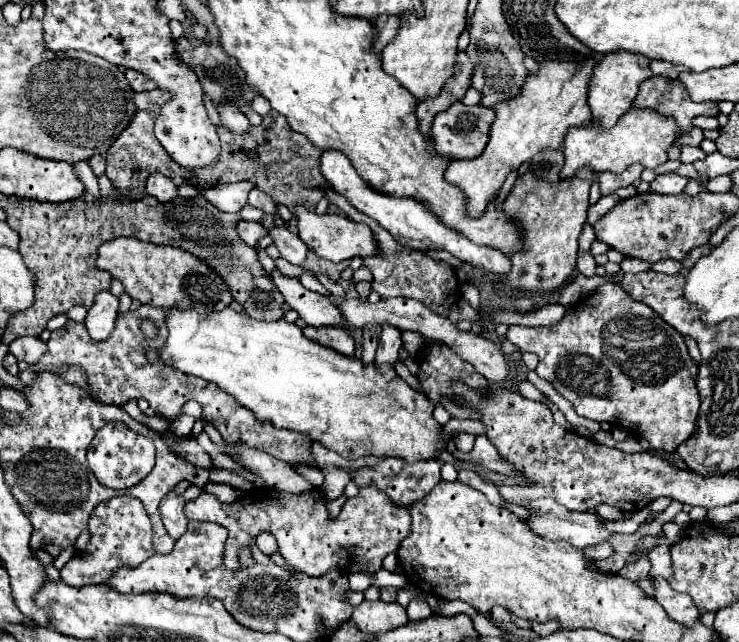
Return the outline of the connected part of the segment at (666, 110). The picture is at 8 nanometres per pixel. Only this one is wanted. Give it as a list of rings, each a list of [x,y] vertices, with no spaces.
[[[652,76],[640,84],[640,92],[634,100],[636,108],[652,108],[658,114],[674,116],[680,134],[690,130],[690,120],[696,114],[716,116],[718,104],[714,102],[692,102],[684,84],[680,80],[670,80],[664,76]]]

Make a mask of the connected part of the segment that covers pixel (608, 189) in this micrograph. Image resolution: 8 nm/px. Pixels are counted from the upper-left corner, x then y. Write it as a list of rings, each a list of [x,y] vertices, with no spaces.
[[[632,164],[632,166],[628,166],[622,172],[604,172],[604,174],[598,174],[598,182],[600,182],[602,194],[612,194],[618,188],[624,188],[624,186],[632,184],[634,180],[640,178],[642,170],[644,170],[644,166]]]

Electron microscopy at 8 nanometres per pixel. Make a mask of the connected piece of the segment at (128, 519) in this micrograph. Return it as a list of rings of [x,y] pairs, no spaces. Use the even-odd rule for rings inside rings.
[[[114,496],[106,502],[100,502],[90,516],[88,530],[90,540],[88,546],[80,552],[80,558],[72,558],[60,570],[60,578],[70,586],[108,584],[108,580],[120,566],[138,566],[154,554],[150,518],[138,498]]]

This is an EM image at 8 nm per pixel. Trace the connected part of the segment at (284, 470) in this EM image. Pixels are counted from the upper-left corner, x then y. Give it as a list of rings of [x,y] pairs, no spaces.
[[[226,444],[226,446],[236,450],[238,458],[242,462],[242,468],[252,472],[252,474],[262,476],[268,488],[284,490],[284,492],[290,492],[290,494],[304,494],[304,492],[314,492],[316,490],[288,462],[276,460],[270,454],[264,454],[262,450],[254,450],[254,448],[244,446],[244,444],[234,444],[234,446]]]

